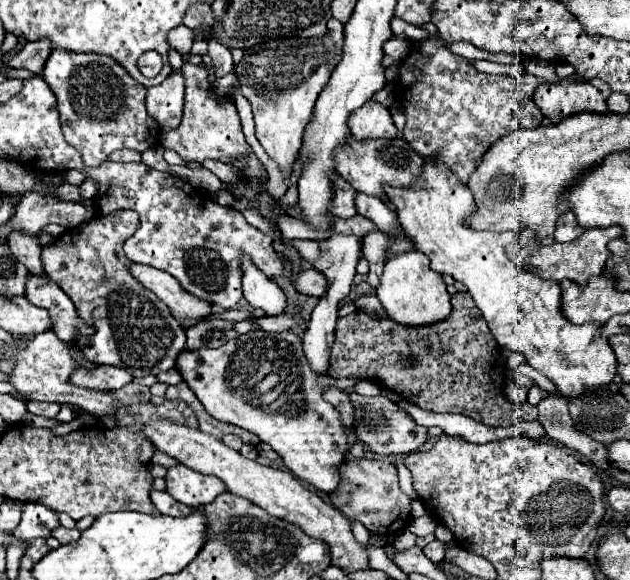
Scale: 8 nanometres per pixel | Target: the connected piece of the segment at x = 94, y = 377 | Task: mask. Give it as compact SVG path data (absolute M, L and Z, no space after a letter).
M100 365L98 369L80 369L72 375L72 383L80 387L90 387L90 389L122 389L128 385L134 377L120 367L112 365Z

